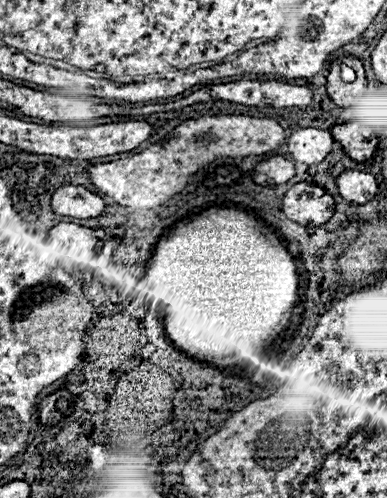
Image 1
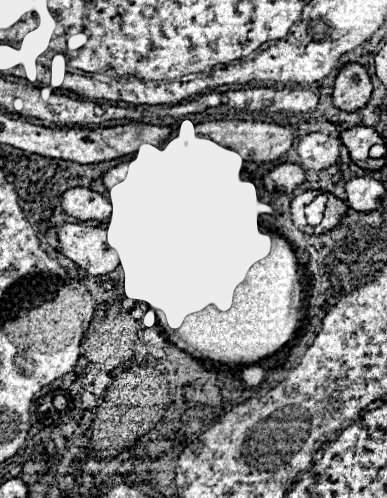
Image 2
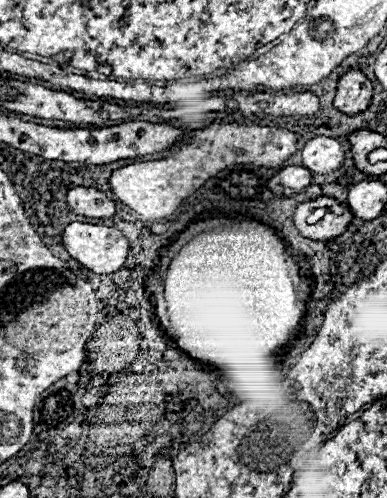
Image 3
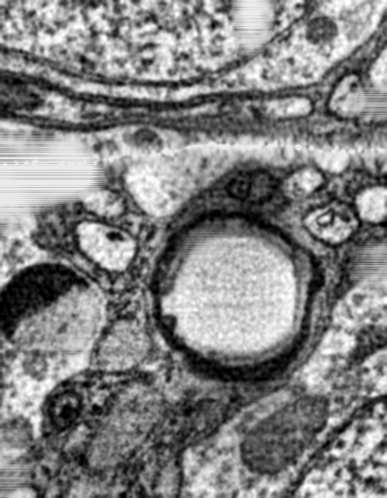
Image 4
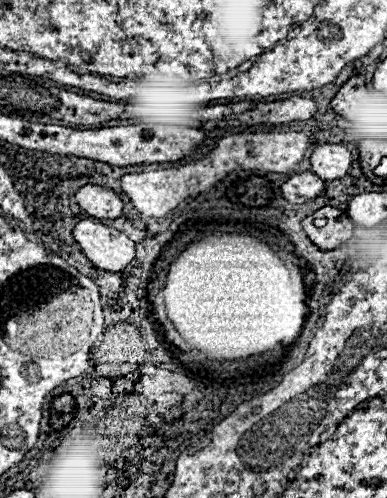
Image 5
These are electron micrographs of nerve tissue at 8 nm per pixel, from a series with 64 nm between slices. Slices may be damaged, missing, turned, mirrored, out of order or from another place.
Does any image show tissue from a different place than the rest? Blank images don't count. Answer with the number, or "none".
none

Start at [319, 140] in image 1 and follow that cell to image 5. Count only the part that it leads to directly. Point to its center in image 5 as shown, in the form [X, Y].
[333, 163]

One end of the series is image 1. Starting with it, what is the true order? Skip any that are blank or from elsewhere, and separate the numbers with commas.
1, 2, 3, 4, 5

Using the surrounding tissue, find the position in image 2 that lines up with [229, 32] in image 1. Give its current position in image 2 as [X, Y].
[234, 35]

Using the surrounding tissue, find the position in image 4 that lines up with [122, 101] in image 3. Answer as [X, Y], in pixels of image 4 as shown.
[116, 101]

